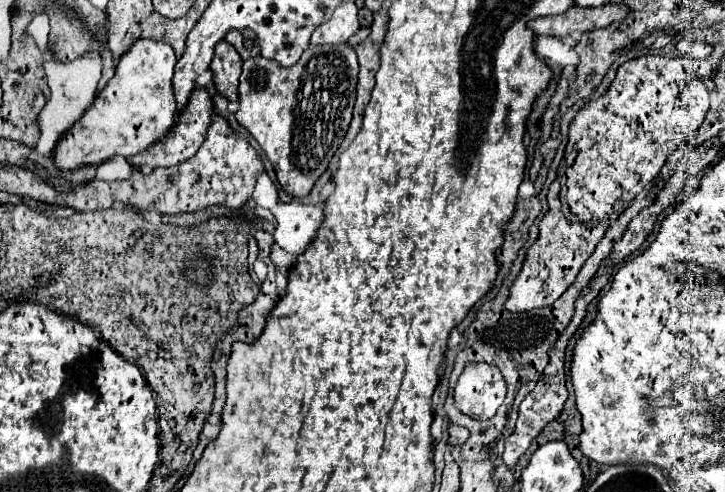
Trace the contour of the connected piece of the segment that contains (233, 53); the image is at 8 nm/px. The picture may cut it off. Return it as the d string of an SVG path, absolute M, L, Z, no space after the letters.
M227 41L217 43L209 69L215 75L213 81L217 85L217 91L223 97L227 97L229 101L239 99L237 85L239 85L239 75L241 75L241 63L243 63L243 59L233 45L229 45Z

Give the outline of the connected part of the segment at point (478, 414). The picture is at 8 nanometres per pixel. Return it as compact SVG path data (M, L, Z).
M469 363L455 387L455 405L473 419L491 419L507 393L499 369L487 363Z

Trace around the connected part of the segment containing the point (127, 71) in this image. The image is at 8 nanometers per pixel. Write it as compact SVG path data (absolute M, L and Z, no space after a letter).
M139 39L135 45L129 49L127 55L121 57L115 77L107 83L107 87L95 97L93 105L81 115L81 119L57 141L57 147L53 151L53 161L57 171L61 173L73 173L85 165L99 165L105 159L111 159L115 155L121 157L131 157L147 149L151 143L155 143L163 133L173 125L173 115L175 115L175 97L171 89L171 77L175 69L175 53L167 43L161 41L151 41L151 39Z

